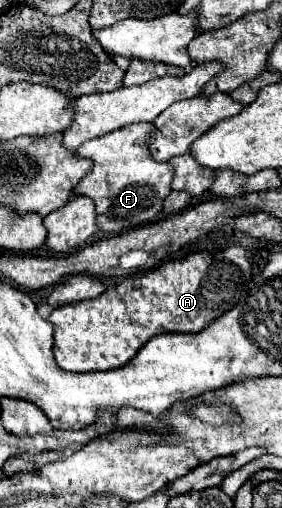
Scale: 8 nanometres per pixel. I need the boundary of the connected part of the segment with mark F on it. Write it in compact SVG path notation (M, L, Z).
M131 124L109 132L101 138L93 138L77 150L81 158L91 158L95 162L93 170L79 182L75 194L89 196L97 206L97 224L101 232L121 234L137 226L151 224L161 216L163 200L171 192L173 166L157 162L149 152L149 142L153 138L153 124Z

